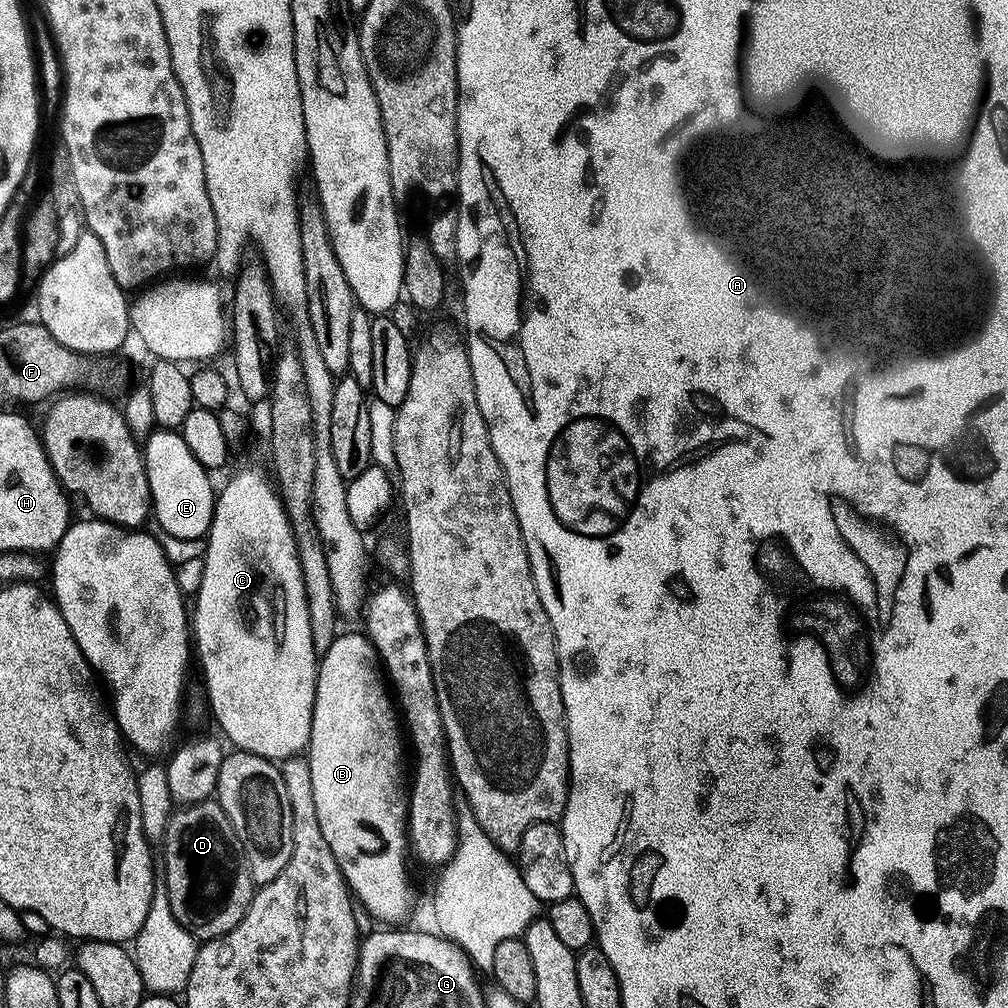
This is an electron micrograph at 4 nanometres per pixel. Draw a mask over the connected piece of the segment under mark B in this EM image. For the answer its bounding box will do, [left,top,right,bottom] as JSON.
[306,631,412,926]

